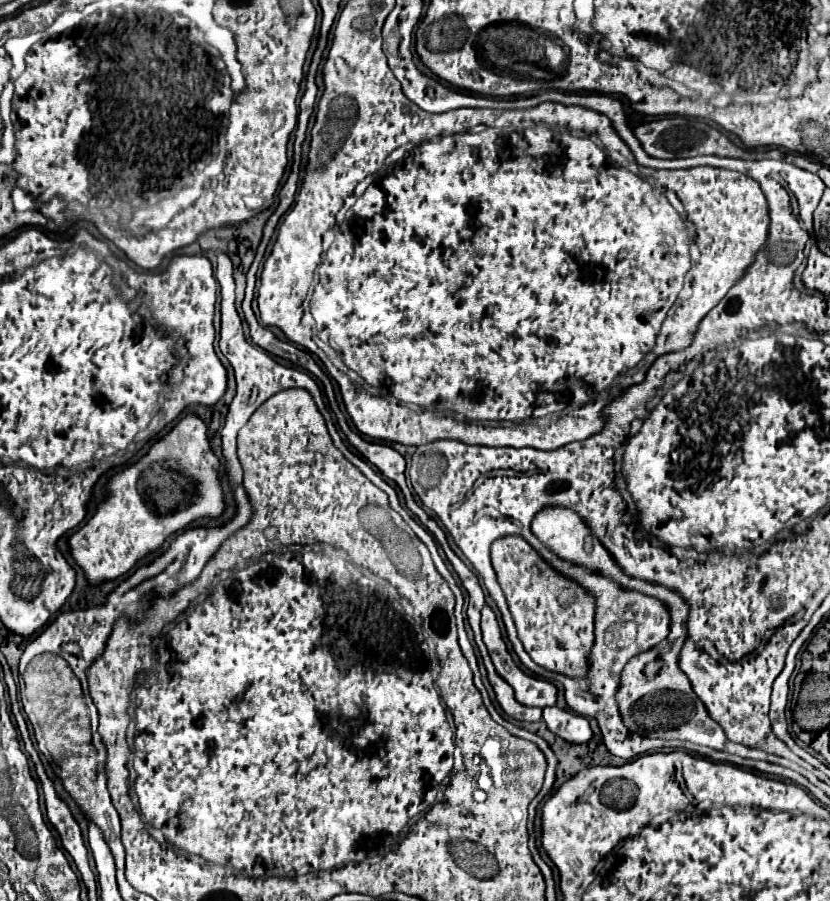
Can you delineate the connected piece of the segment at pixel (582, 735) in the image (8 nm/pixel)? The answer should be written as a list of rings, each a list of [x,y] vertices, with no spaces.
[[[557,705],[543,709],[543,721],[549,731],[569,743],[587,743],[593,737],[589,721],[573,711],[563,711]]]

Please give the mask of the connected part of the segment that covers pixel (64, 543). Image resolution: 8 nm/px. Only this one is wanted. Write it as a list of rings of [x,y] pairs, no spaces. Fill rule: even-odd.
[[[79,526],[76,527],[75,529],[71,530],[71,531],[69,531],[69,532],[67,532],[65,535],[63,535],[57,543],[57,547],[58,547],[59,551],[61,551],[61,553],[67,559],[69,564],[76,564],[74,558],[71,555],[70,549],[69,549],[68,538],[77,529],[79,529]]]

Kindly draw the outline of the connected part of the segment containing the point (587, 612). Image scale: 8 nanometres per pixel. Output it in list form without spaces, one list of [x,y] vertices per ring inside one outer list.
[[[519,535],[497,539],[491,545],[491,559],[519,639],[531,659],[545,669],[571,677],[585,675],[587,655],[593,645],[593,597],[573,581],[557,575]]]

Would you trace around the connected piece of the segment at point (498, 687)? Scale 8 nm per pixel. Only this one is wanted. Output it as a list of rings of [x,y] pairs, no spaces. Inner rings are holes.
[[[495,675],[495,679],[489,679],[491,687],[497,693],[497,701],[501,705],[501,709],[515,721],[539,721],[541,719],[541,709],[537,707],[525,707],[515,699],[515,691],[513,687],[499,675]]]

